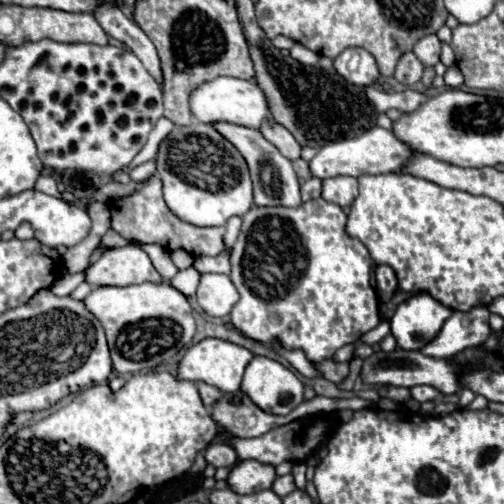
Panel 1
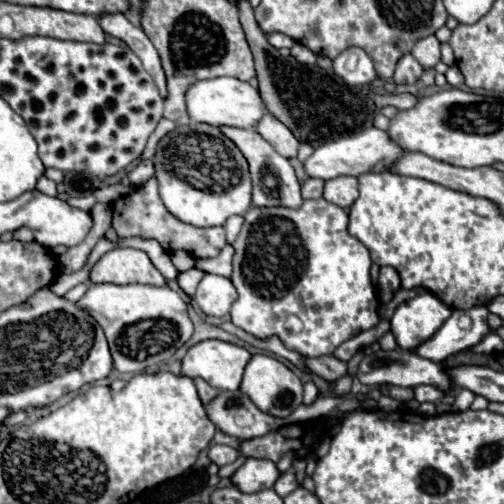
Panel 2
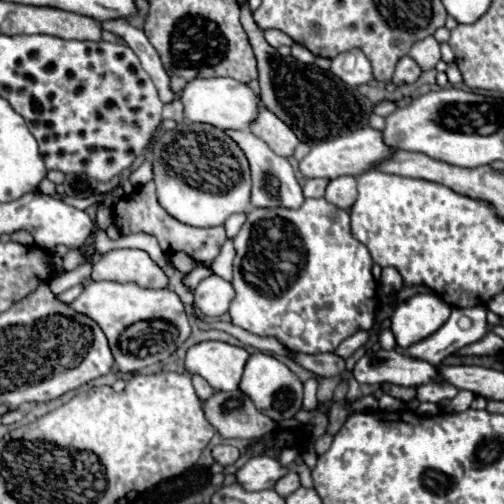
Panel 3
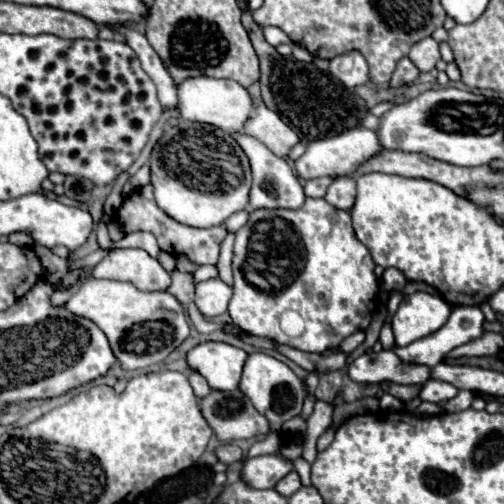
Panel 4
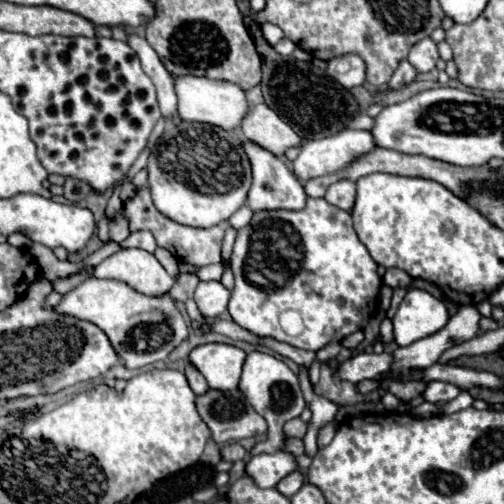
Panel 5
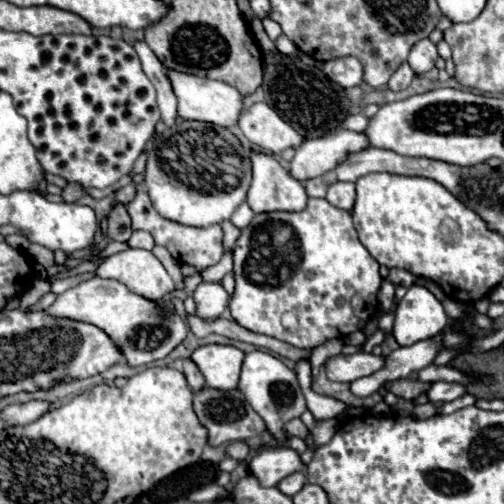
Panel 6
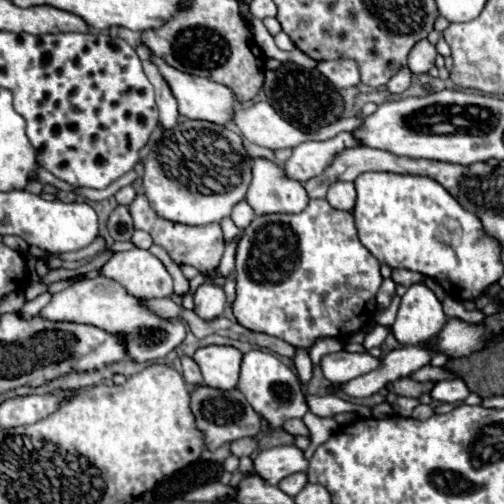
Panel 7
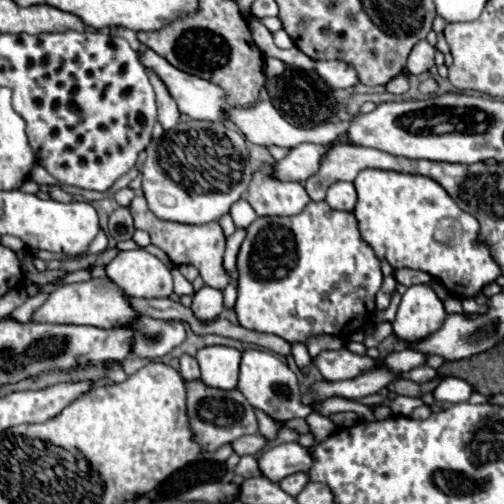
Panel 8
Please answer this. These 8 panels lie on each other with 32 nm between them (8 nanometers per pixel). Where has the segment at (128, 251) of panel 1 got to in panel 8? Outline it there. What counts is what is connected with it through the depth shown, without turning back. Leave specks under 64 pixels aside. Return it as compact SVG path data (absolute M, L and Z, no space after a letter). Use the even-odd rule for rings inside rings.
M142 248L118 252L116 258L106 264L106 276L134 298L166 298L172 294L170 270Z

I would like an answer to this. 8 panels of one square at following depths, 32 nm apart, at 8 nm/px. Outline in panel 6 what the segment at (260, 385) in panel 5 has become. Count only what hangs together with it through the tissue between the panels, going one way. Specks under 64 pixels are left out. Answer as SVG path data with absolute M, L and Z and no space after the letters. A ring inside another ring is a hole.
M252 350L244 358L238 390L244 392L246 400L252 404L252 408L256 412L260 412L260 416L264 416L264 422L268 426L268 432L272 434L272 438L276 440L276 444L278 446L284 446L286 434L284 434L282 426L288 420L302 416L302 412L306 410L306 402L304 402L304 396L302 396L302 390L300 390L298 378L296 378L296 372L292 372L276 356L272 356L268 352L262 352L262 350Z

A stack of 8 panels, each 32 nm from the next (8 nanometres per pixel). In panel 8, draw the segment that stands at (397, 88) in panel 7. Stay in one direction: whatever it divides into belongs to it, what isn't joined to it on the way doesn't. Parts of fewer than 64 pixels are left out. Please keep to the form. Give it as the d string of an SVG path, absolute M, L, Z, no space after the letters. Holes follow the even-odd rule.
M404 70L404 72L400 72L398 76L394 76L388 84L386 84L386 90L388 92L392 92L392 94L404 94L406 90L408 90L408 72Z

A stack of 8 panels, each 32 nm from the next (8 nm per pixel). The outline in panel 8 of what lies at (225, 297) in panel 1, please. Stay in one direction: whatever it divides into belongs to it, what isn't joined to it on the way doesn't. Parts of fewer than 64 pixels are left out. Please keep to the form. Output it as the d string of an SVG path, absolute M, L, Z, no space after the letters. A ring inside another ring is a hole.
M202 286L202 288L194 294L192 312L194 312L200 320L210 322L210 320L218 318L222 310L224 310L222 290L212 288L212 286Z

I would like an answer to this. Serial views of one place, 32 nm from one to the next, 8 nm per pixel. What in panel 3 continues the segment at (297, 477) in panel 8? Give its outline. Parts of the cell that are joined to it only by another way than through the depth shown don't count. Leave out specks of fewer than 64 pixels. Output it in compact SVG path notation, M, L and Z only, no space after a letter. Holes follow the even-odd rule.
M288 470L288 474L286 476L282 476L278 482L276 482L276 486L274 486L274 490L280 494L280 496L288 496L288 494L292 494L296 488L300 488L300 478L298 478L298 474L296 474L296 470Z

